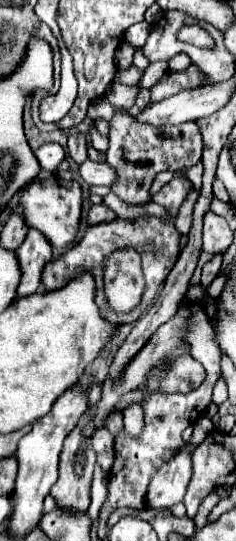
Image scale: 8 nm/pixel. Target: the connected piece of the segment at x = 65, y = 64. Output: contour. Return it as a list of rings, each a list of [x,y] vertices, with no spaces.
[[[59,41],[59,49],[61,49],[61,89],[57,95],[41,99],[39,117],[45,123],[55,123],[57,119],[61,119],[73,107],[73,101],[77,97],[77,79],[73,73],[71,53],[67,53],[63,41]]]

